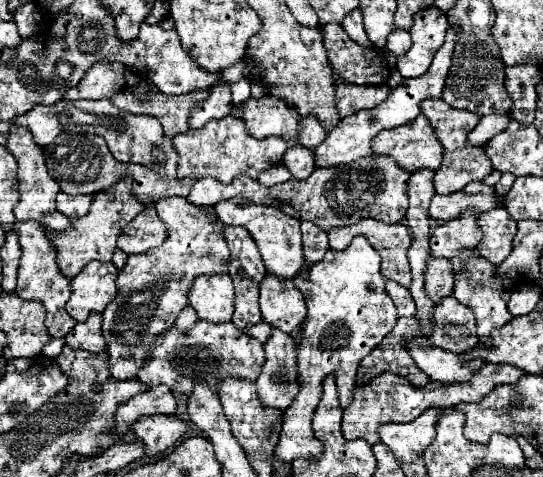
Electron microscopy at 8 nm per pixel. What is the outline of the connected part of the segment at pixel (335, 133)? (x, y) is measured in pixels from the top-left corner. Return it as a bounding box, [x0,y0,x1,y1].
[314,28,456,168]

